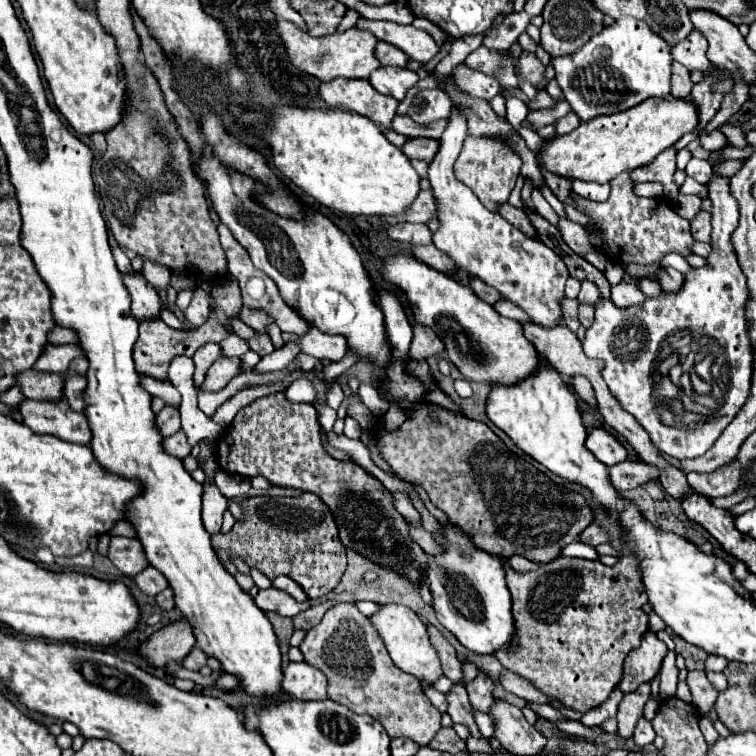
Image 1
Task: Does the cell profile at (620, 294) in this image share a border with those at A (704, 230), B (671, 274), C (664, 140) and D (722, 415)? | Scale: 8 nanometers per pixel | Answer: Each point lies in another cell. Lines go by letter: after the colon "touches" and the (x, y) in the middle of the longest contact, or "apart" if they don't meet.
A: apart
B: apart
C: apart
D: touches (625, 307)

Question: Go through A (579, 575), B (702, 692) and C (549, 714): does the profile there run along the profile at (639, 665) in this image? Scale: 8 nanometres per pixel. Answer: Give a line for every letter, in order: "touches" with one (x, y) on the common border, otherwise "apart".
A: touches (627, 655)
B: apart
C: apart

